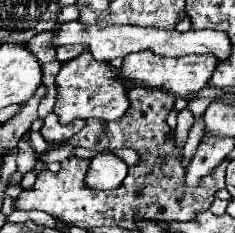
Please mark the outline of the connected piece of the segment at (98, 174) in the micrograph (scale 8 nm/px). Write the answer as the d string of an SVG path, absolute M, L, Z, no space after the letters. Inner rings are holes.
M102 152L90 160L90 170L86 176L86 184L94 190L112 190L122 184L126 178L128 166L124 160L114 156L112 152Z

